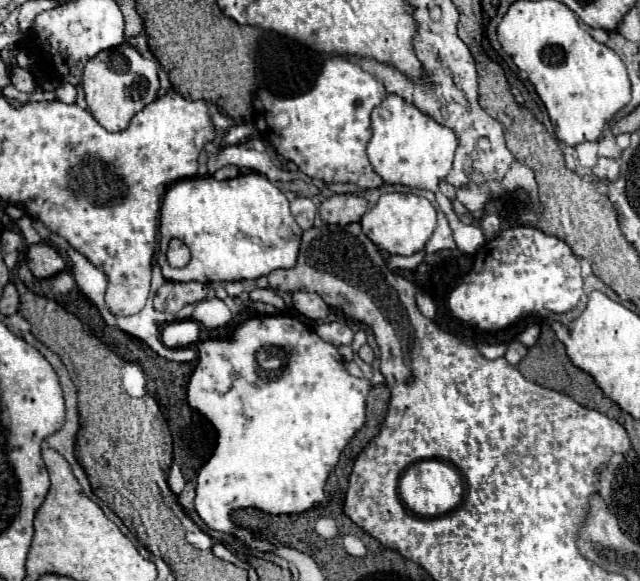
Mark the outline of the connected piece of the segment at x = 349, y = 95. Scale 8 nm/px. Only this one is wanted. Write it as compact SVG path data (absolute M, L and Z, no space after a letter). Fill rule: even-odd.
M332 56L324 62L320 76L316 78L316 84L310 92L304 96L294 96L294 98L276 98L266 90L260 90L254 98L254 112L256 112L256 126L262 134L268 136L272 146L282 154L286 160L292 160L306 176L324 180L328 184L356 184L360 188L380 188L384 182L382 178L372 170L368 156L366 156L366 144L370 140L370 112L374 106L378 106L386 96L386 90L374 76L358 68L358 64L342 58L342 56ZM278 114L288 114L290 124L284 128L278 128L274 124L274 118Z

